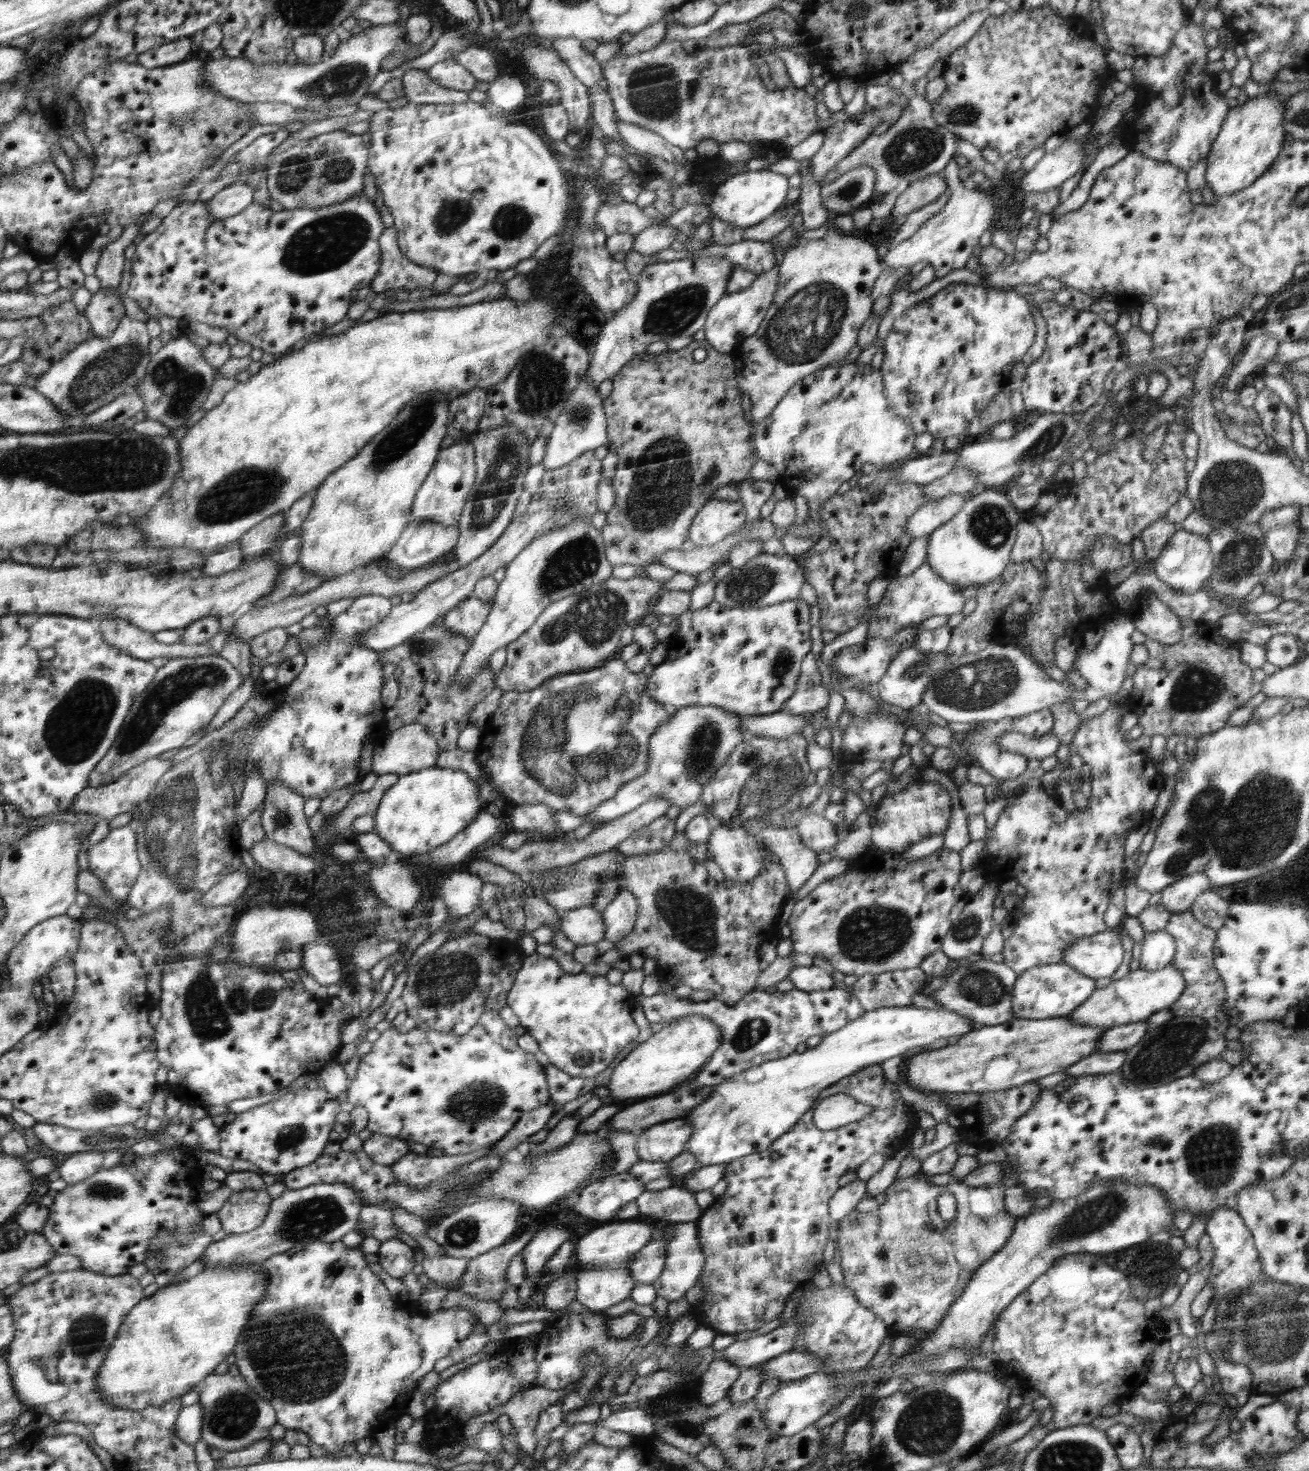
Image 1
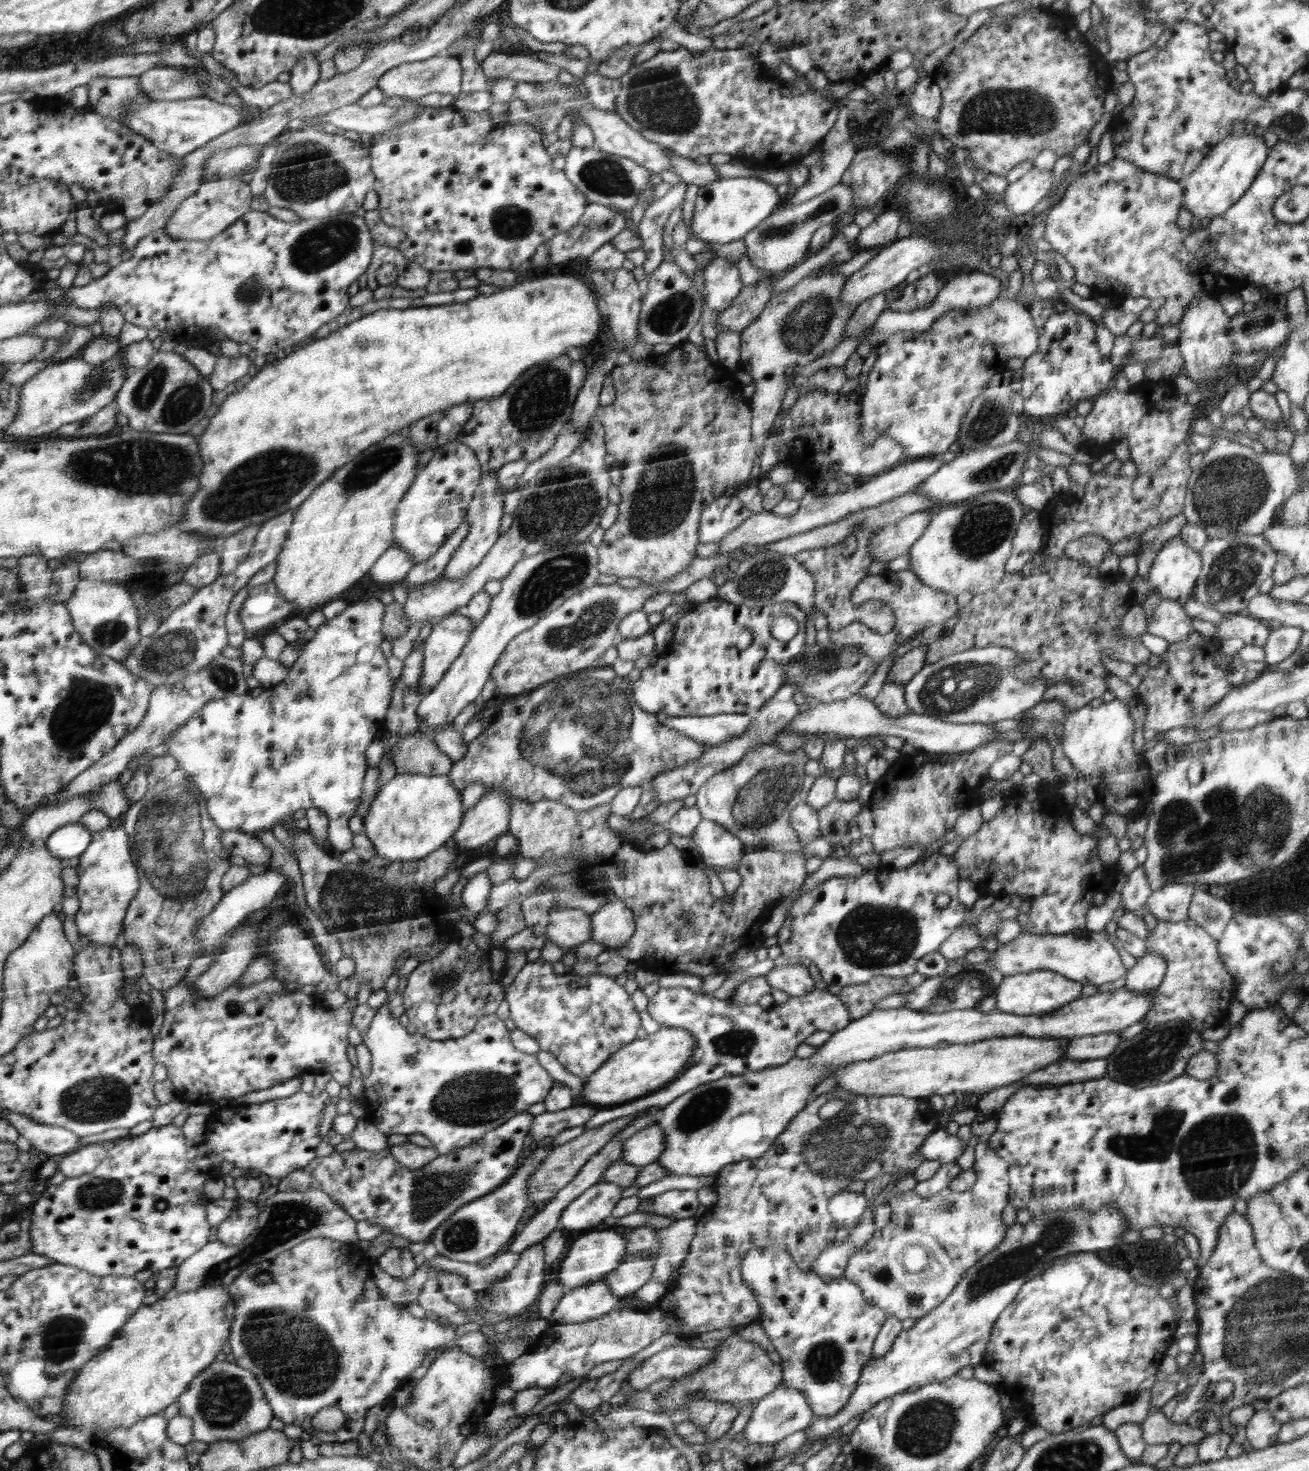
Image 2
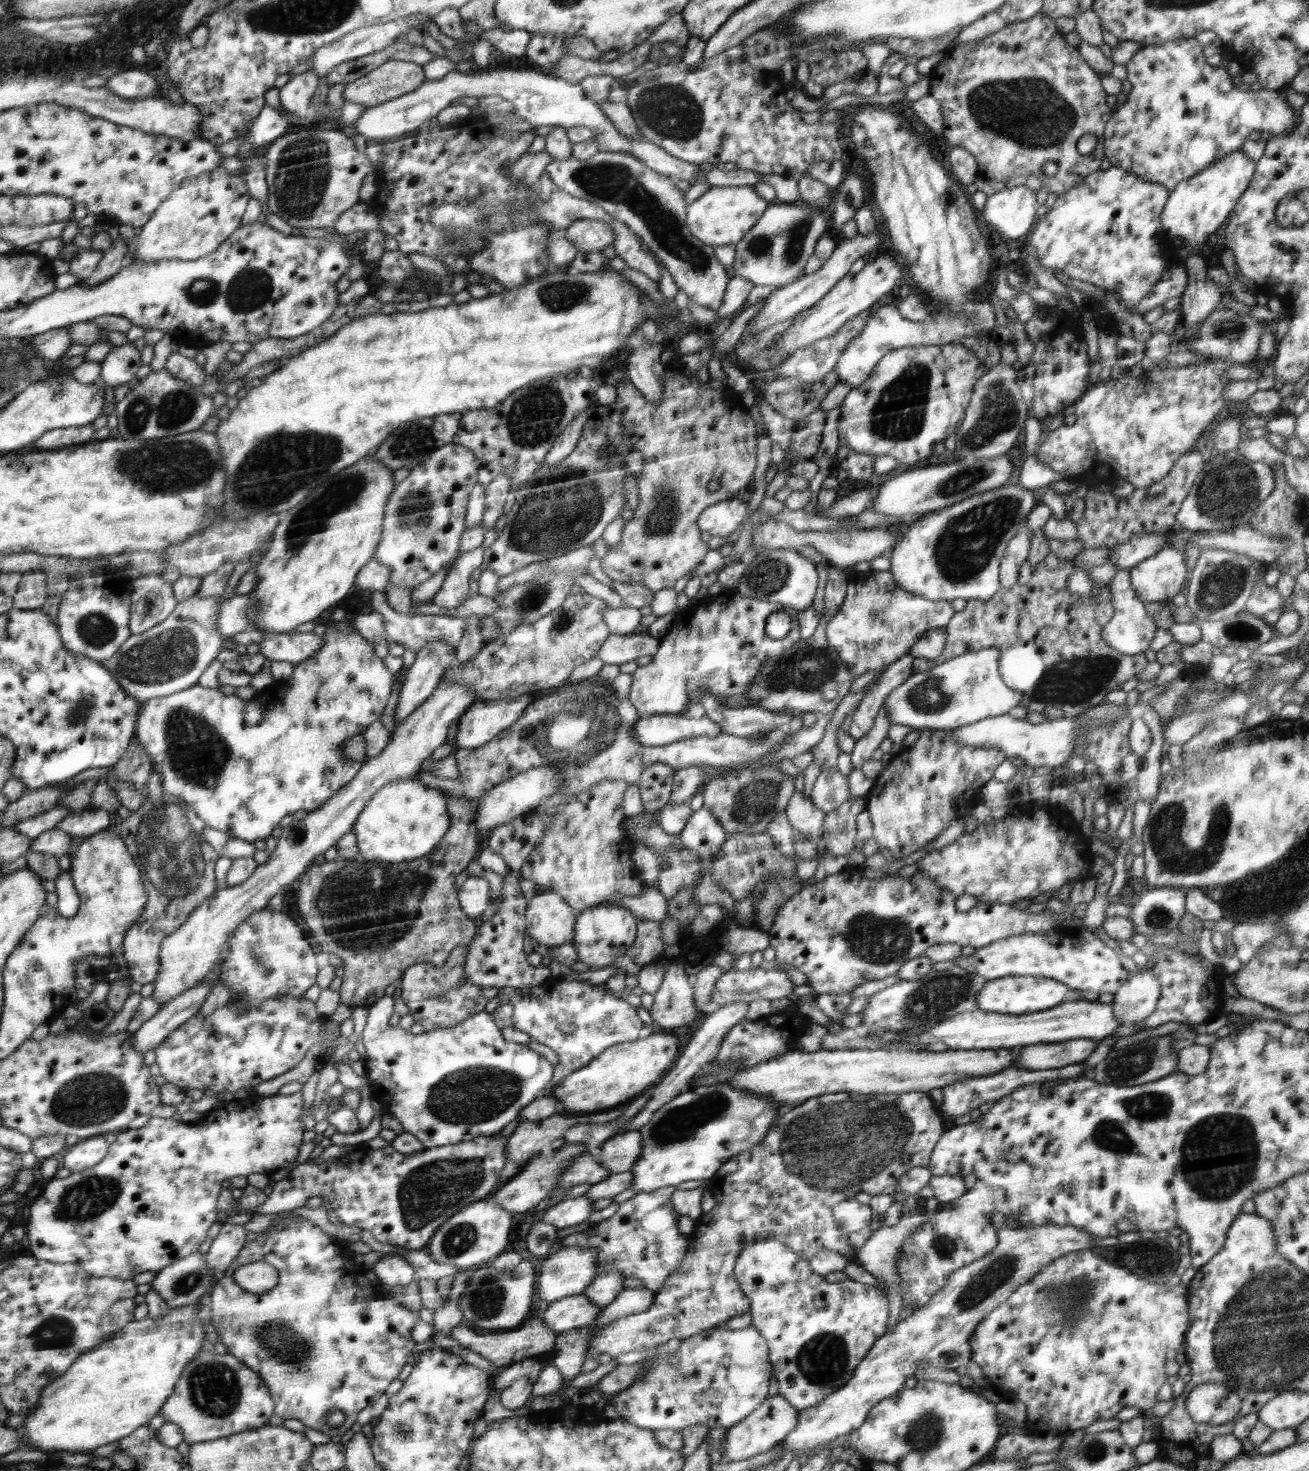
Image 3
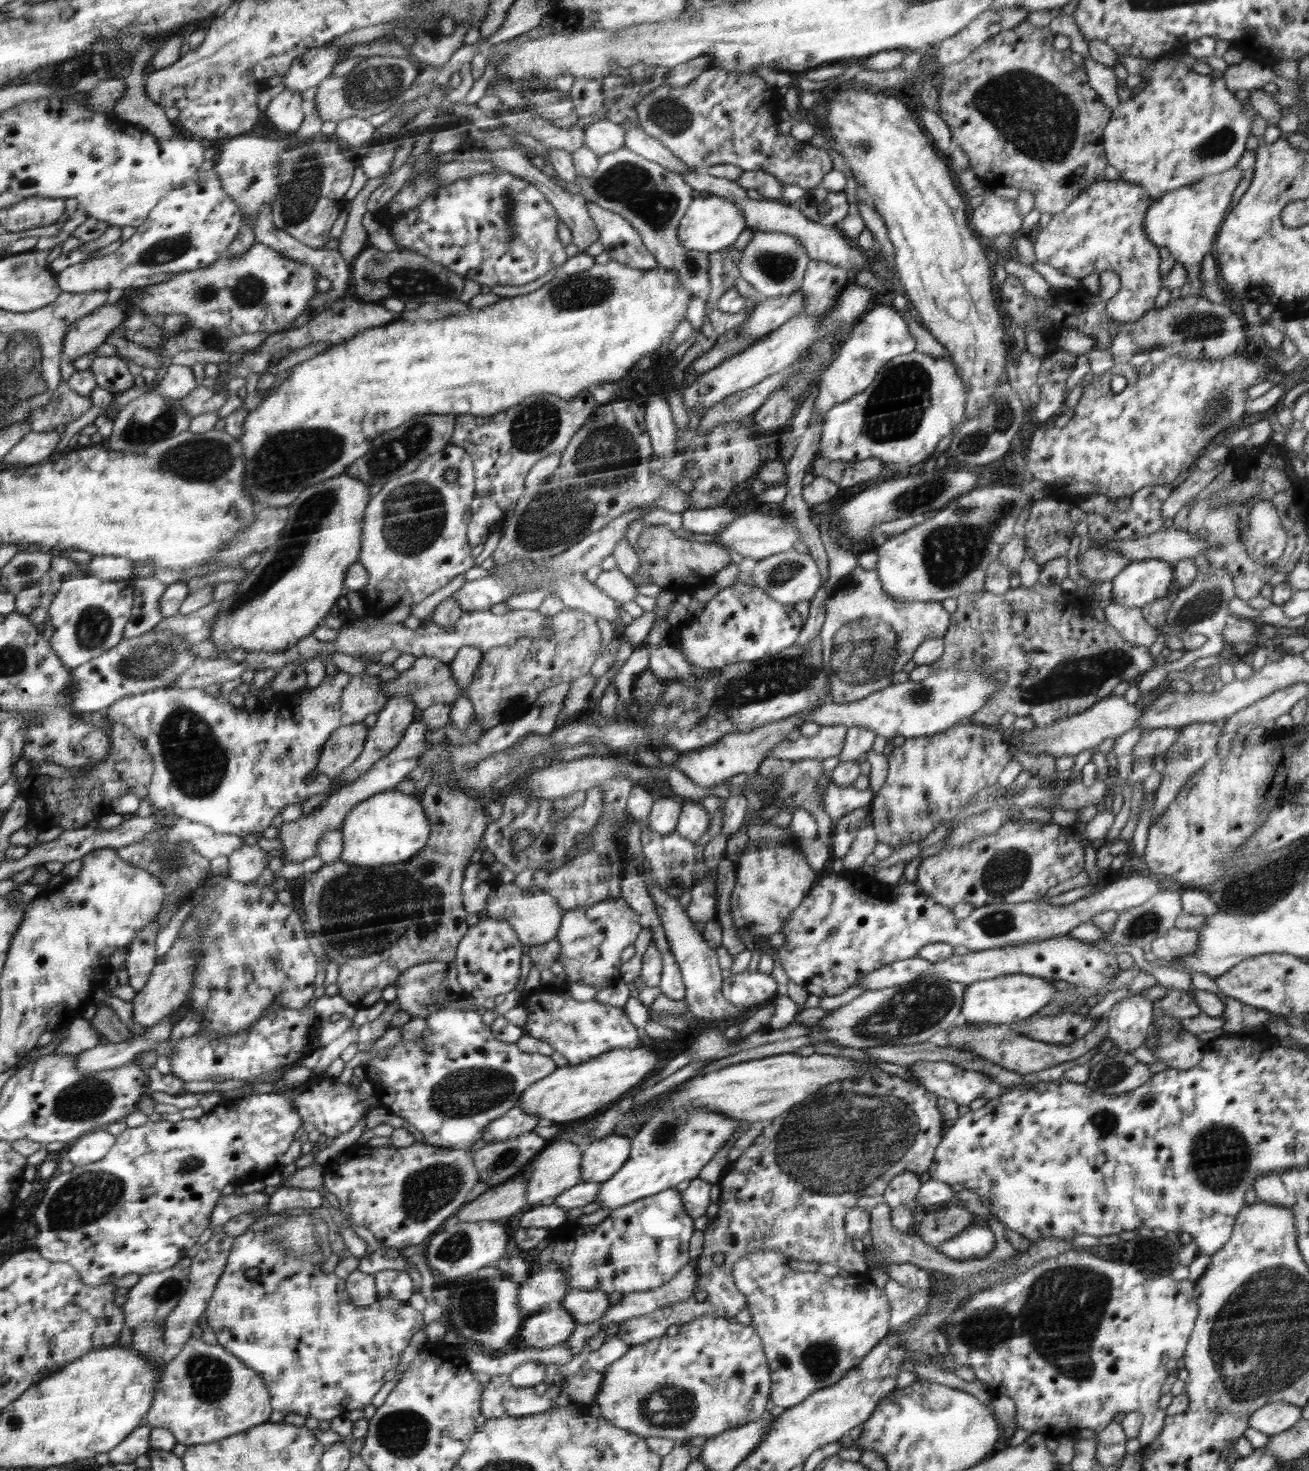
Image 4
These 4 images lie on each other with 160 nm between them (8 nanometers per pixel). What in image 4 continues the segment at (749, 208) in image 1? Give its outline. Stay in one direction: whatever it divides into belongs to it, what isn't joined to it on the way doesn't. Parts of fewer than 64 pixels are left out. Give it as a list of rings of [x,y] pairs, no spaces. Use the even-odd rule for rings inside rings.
[[[703,193],[693,202],[685,213],[684,219],[678,232],[681,244],[689,252],[716,252],[721,248],[730,246],[740,236],[741,232],[748,228],[745,212],[740,209],[736,201],[732,201],[724,196]]]

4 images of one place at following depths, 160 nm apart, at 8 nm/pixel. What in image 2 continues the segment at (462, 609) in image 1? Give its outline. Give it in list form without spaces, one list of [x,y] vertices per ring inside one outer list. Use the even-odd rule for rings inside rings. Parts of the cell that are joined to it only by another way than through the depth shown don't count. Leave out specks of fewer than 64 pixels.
[[[462,611],[461,615],[447,615],[432,627],[424,644],[424,674],[421,688],[430,693],[449,670],[469,642],[474,630],[473,621]]]

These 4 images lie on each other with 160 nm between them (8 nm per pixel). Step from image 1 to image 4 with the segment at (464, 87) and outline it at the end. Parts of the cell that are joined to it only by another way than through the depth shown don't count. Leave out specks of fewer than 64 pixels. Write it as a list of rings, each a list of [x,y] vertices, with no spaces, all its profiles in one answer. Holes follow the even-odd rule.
[[[369,56],[357,62],[356,68],[347,76],[334,76],[322,80],[315,90],[313,111],[317,110],[323,121],[332,120],[336,123],[351,116],[369,119],[396,102],[396,98],[410,90],[420,76],[421,71],[406,58]]]

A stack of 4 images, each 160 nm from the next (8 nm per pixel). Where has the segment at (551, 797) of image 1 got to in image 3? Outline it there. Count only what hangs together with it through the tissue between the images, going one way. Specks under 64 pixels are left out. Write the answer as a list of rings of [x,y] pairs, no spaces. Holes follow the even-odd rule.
[[[595,676],[576,684],[565,682],[560,687],[536,694],[535,700],[526,707],[522,716],[514,724],[502,732],[498,732],[486,744],[479,748],[461,748],[453,752],[459,770],[458,779],[445,779],[420,772],[416,774],[416,777],[422,784],[445,790],[446,796],[454,795],[474,801],[480,799],[497,784],[504,783],[505,780],[521,772],[554,766],[565,776],[565,784],[559,788],[559,793],[576,796],[589,792],[600,781],[625,780],[627,783],[634,784],[645,768],[656,763],[669,764],[678,770],[702,764],[733,767],[736,764],[743,764],[743,762],[758,760],[767,752],[771,752],[773,748],[777,748],[785,740],[787,731],[783,728],[774,729],[768,736],[765,736],[765,739],[759,741],[749,741],[741,736],[722,733],[712,738],[697,736],[663,746],[642,746],[631,736],[633,724],[639,718],[637,710],[630,704],[629,699],[618,699],[611,684],[603,684],[601,680],[596,680]]]

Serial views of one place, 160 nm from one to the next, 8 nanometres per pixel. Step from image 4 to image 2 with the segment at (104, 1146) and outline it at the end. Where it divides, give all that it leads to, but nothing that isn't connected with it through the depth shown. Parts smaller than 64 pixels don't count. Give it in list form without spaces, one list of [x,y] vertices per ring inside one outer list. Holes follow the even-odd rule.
[[[94,1143],[84,1146],[84,1148],[81,1146],[77,1151],[74,1151],[74,1154],[62,1158],[58,1172],[61,1172],[66,1178],[92,1173],[106,1158],[106,1155],[107,1151],[102,1147],[102,1144]]]

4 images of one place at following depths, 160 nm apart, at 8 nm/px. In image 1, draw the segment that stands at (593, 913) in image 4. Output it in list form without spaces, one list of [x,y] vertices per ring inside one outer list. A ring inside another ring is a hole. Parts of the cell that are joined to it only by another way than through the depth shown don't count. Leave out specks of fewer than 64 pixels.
[[[622,888],[602,912],[605,918],[605,940],[616,943],[633,933],[640,912],[640,904],[633,893]]]

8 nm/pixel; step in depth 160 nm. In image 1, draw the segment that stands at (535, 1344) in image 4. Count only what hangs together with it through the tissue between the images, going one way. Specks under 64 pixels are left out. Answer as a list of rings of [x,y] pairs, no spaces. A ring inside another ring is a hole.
[[[599,1268],[575,1273],[577,1277],[576,1302],[584,1304],[589,1312],[601,1312],[622,1302],[635,1287],[628,1268]]]

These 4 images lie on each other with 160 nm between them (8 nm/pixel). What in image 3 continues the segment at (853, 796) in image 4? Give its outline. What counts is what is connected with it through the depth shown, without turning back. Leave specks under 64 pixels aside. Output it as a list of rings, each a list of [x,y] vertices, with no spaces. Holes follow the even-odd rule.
[[[836,767],[821,771],[815,780],[810,800],[825,813],[852,799],[848,779]]]

